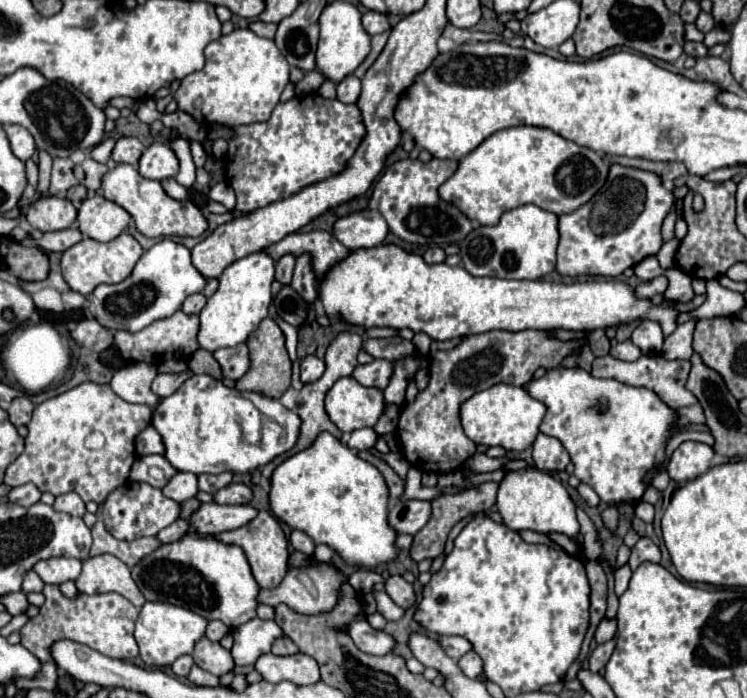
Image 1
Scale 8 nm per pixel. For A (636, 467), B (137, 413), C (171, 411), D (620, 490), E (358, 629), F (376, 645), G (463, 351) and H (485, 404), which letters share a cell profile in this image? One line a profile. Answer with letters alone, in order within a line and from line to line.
A D
B
C
E F
G
H

